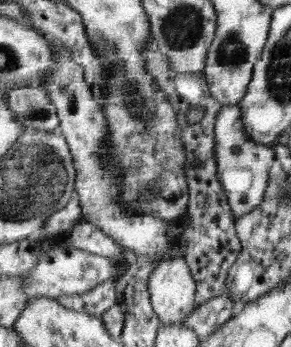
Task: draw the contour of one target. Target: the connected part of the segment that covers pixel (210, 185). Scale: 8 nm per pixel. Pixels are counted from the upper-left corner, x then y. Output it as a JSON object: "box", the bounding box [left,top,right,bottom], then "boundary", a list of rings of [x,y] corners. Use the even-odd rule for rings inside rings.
{"box":[144,35,242,305],"boundary":[[[150,35],[150,43],[144,47],[144,58],[146,58],[146,68],[148,74],[154,76],[156,84],[160,86],[160,91],[168,93],[169,101],[177,109],[179,116],[179,125],[183,132],[183,141],[185,141],[186,153],[189,155],[189,163],[186,172],[188,183],[190,186],[190,201],[187,210],[187,218],[190,218],[189,229],[179,237],[187,243],[184,259],[189,263],[189,267],[193,272],[194,279],[197,283],[196,303],[202,305],[219,295],[228,292],[228,273],[230,267],[236,263],[242,251],[241,240],[237,235],[236,217],[232,213],[228,195],[222,187],[219,179],[218,163],[216,153],[215,126],[218,113],[220,113],[223,104],[218,102],[211,95],[202,98],[200,105],[187,105],[182,101],[182,95],[178,93],[178,85],[176,85],[176,77],[178,72],[170,65],[170,58],[162,55],[155,48],[155,42]],[[197,108],[205,108],[206,119],[202,119],[197,123],[191,123],[189,112]]]}

